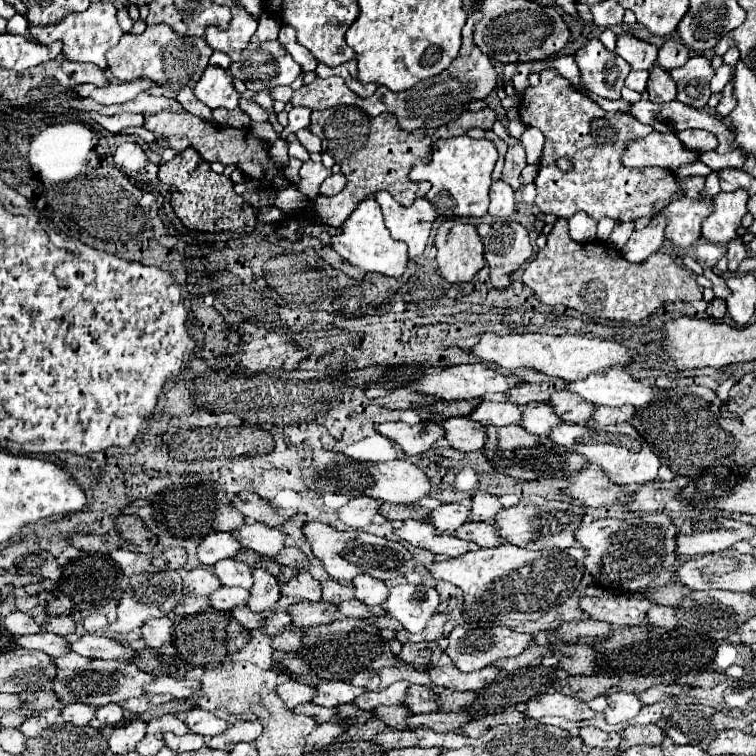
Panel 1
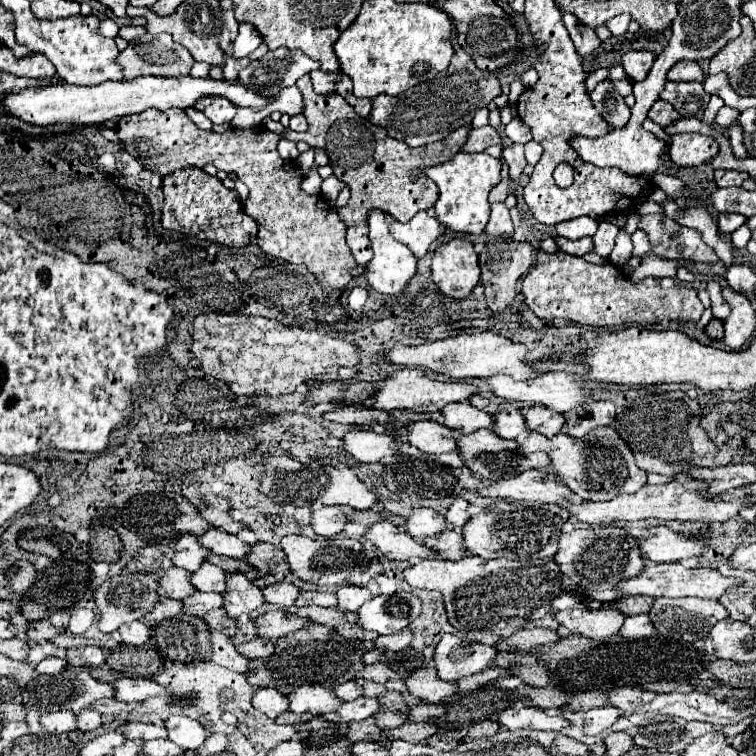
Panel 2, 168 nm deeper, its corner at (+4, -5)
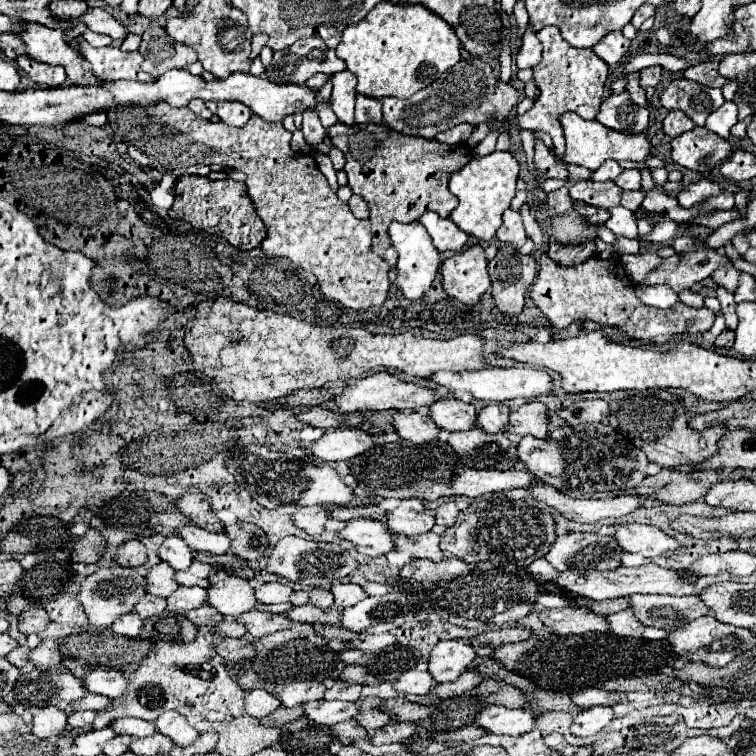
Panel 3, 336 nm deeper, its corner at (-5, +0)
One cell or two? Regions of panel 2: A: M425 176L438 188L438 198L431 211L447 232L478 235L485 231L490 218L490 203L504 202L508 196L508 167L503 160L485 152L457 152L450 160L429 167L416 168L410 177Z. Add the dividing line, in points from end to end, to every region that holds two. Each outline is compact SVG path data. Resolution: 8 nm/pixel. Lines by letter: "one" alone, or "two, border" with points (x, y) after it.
A: two, border (503, 162), (499, 173), (499, 180), (488, 193), (487, 199), (489, 203)

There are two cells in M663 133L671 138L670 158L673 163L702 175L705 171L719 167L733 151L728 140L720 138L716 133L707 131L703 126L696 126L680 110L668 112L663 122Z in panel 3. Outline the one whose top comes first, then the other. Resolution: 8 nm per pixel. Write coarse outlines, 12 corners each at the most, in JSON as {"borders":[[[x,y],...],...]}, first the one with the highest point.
{"borders":[[[680,110],[670,111],[663,133],[675,139],[697,126]],[[697,126],[671,139],[677,166],[703,175],[732,151],[728,140]]]}

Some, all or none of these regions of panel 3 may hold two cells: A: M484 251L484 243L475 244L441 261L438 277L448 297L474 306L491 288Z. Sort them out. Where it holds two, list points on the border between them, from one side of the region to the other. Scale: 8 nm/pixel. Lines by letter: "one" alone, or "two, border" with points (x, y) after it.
A: one

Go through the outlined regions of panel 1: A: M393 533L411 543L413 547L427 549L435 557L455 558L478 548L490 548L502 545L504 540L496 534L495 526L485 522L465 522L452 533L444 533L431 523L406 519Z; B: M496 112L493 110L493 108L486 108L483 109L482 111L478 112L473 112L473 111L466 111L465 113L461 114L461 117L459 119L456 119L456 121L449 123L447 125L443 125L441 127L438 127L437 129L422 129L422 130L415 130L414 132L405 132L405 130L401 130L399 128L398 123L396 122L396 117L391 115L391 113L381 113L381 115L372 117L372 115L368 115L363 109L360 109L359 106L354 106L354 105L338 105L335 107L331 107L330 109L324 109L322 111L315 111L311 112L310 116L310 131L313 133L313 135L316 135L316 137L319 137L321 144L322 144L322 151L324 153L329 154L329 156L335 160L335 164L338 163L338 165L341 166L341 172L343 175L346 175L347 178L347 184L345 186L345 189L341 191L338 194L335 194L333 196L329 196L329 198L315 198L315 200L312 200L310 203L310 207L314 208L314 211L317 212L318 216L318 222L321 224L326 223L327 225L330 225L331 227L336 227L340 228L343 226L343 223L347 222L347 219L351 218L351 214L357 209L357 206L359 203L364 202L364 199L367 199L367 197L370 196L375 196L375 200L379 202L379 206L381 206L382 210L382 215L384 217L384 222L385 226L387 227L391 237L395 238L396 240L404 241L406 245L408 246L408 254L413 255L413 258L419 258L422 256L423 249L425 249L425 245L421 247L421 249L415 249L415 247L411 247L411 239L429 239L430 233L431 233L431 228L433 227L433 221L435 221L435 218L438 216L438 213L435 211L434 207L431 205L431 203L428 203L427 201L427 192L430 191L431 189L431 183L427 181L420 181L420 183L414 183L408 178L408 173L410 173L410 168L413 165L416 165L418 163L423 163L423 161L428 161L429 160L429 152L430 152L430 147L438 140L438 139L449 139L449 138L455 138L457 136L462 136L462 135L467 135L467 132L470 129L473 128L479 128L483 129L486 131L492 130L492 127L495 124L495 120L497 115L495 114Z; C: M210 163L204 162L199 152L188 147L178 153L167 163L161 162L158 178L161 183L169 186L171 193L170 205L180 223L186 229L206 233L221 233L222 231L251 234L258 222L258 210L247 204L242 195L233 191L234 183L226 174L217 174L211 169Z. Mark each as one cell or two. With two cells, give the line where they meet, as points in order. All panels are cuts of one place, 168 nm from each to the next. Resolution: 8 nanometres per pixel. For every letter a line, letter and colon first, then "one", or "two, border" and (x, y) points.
A: two, border (451, 533), (459, 538), (472, 541), (477, 546)
B: two, border (373, 195), (377, 191), (386, 190), (404, 206), (409, 206), (421, 196), (425, 198)
C: one

